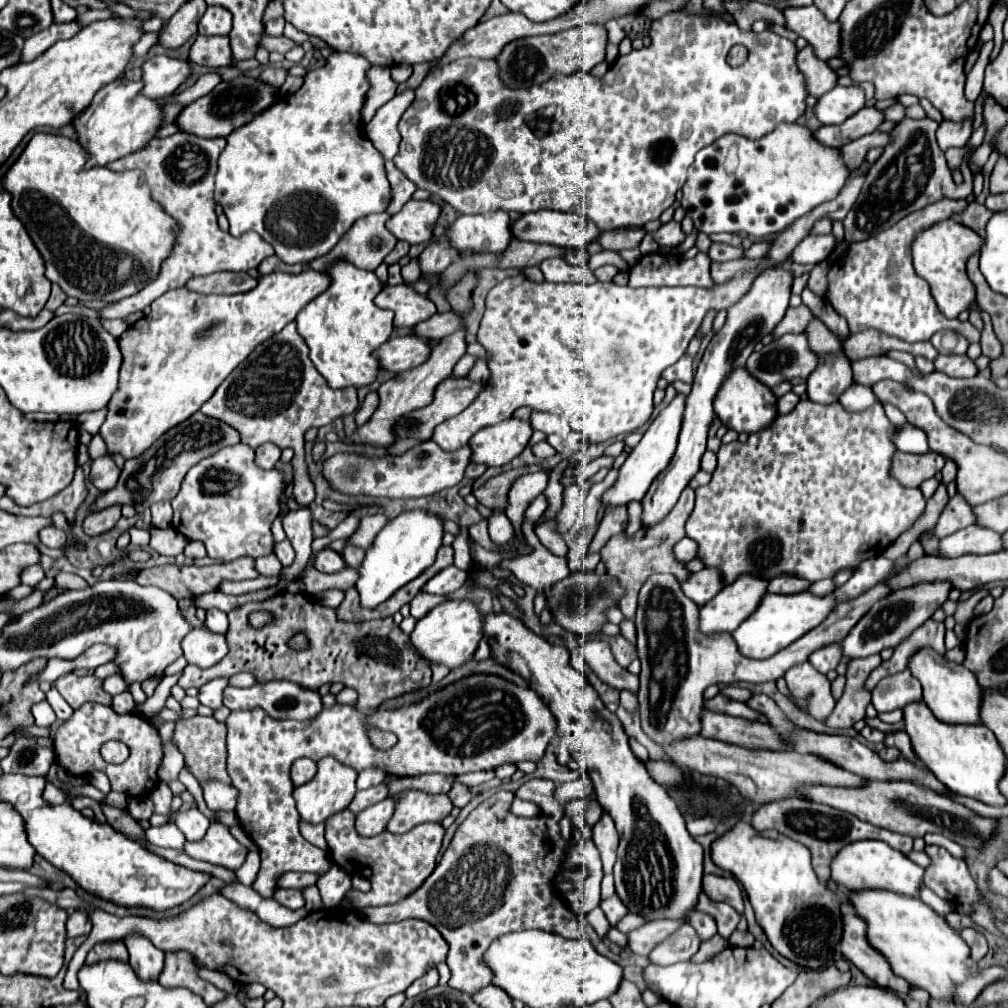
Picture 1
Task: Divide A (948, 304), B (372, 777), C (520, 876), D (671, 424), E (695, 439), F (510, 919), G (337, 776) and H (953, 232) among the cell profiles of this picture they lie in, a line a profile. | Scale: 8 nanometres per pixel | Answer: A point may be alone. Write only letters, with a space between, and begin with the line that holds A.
A H
B
C F
D
E
G

